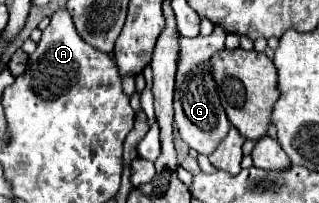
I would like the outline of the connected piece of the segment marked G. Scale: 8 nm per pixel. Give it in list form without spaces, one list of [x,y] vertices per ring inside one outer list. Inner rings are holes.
[[[214,25],[212,35],[184,39],[180,37],[180,59],[176,73],[176,93],[174,93],[174,123],[180,131],[180,137],[188,143],[188,147],[196,149],[200,155],[210,155],[216,145],[228,135],[230,121],[226,119],[224,107],[220,103],[216,83],[210,75],[210,57],[224,47],[226,33],[220,25]]]

